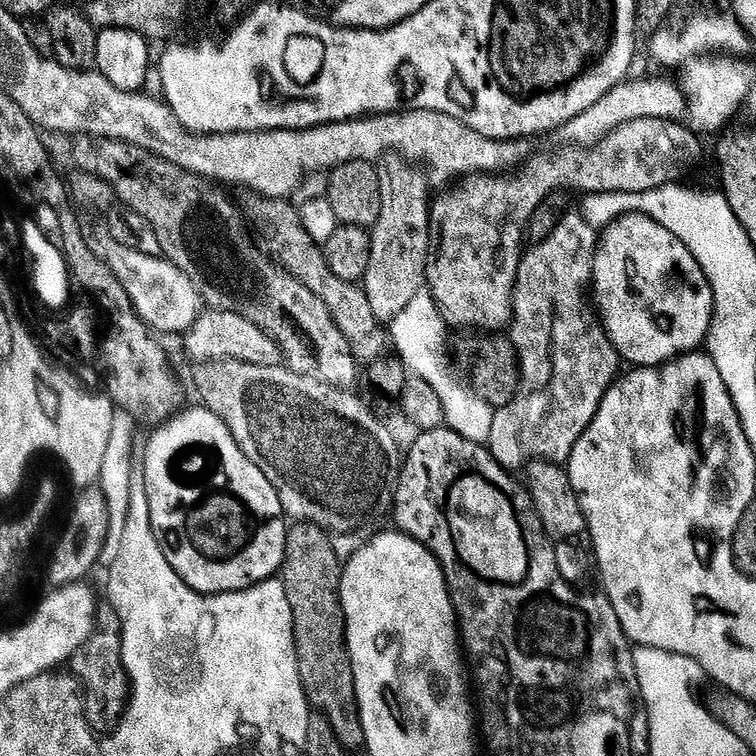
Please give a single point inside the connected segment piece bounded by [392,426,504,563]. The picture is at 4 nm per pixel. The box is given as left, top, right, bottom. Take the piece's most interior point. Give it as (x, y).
(438, 457)

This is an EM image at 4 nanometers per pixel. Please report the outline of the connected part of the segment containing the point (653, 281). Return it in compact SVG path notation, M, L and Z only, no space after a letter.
M629 212L623 216L616 217L611 224L607 225L599 233L596 253L592 258L592 283L590 288L594 293L595 311L601 319L604 329L608 331L610 342L615 346L621 357L627 363L629 360L632 366L659 366L667 364L670 360L675 360L678 356L687 356L688 353L697 351L707 341L712 332L712 322L718 306L714 302L712 287L702 270L702 266L698 266L694 254L690 254L690 250L686 245L674 234L670 234L670 230L666 230L666 226L654 222L649 216L644 216L640 212Z

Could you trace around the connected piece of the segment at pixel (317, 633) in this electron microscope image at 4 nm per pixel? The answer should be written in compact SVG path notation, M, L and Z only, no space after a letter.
M303 522L293 523L289 527L282 579L286 586L286 598L290 598L290 610L294 618L298 674L304 687L305 696L317 709L326 713L337 741L345 749L351 750L351 748L359 749L361 747L362 743L356 739L356 736L364 736L364 732L362 730L356 732L357 728L360 727L360 718L356 710L356 687L354 686L352 659L348 653L346 618L344 617L344 607L340 601L341 571L342 561L335 553L332 536L325 529L319 528L316 524L305 524Z

